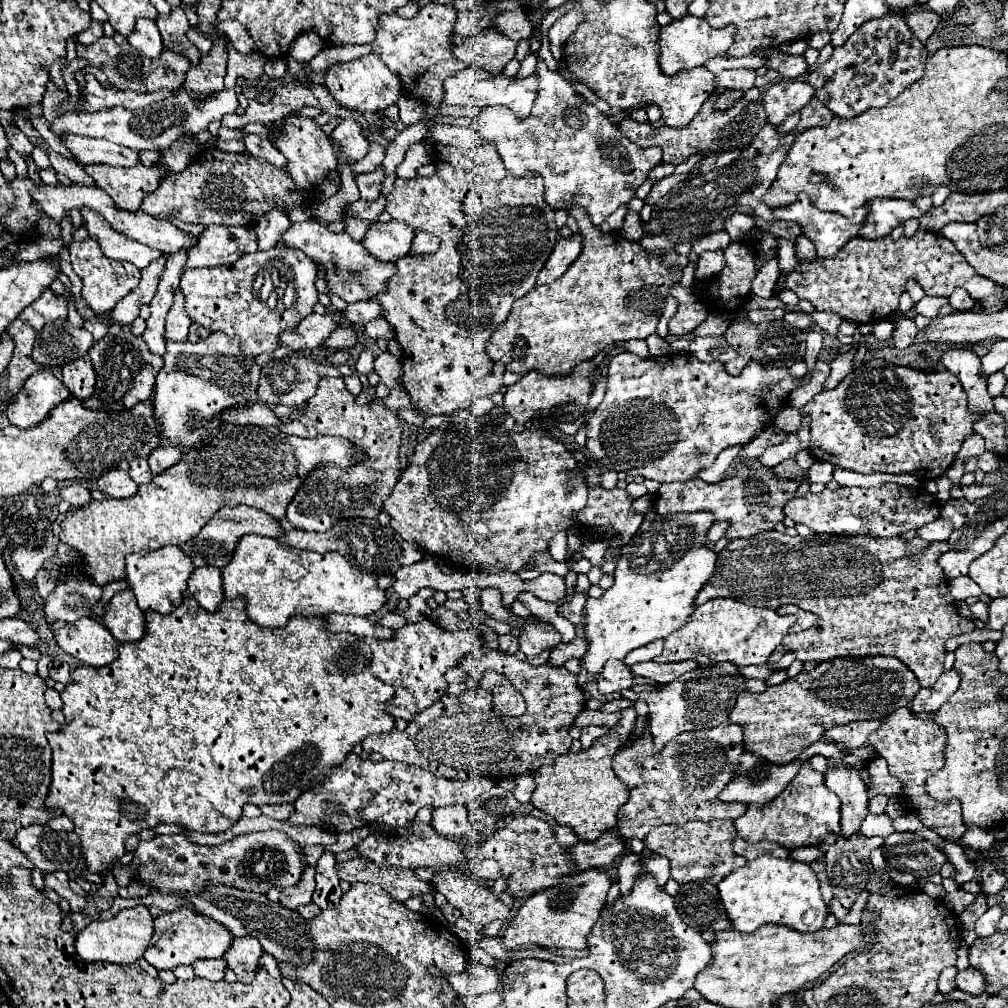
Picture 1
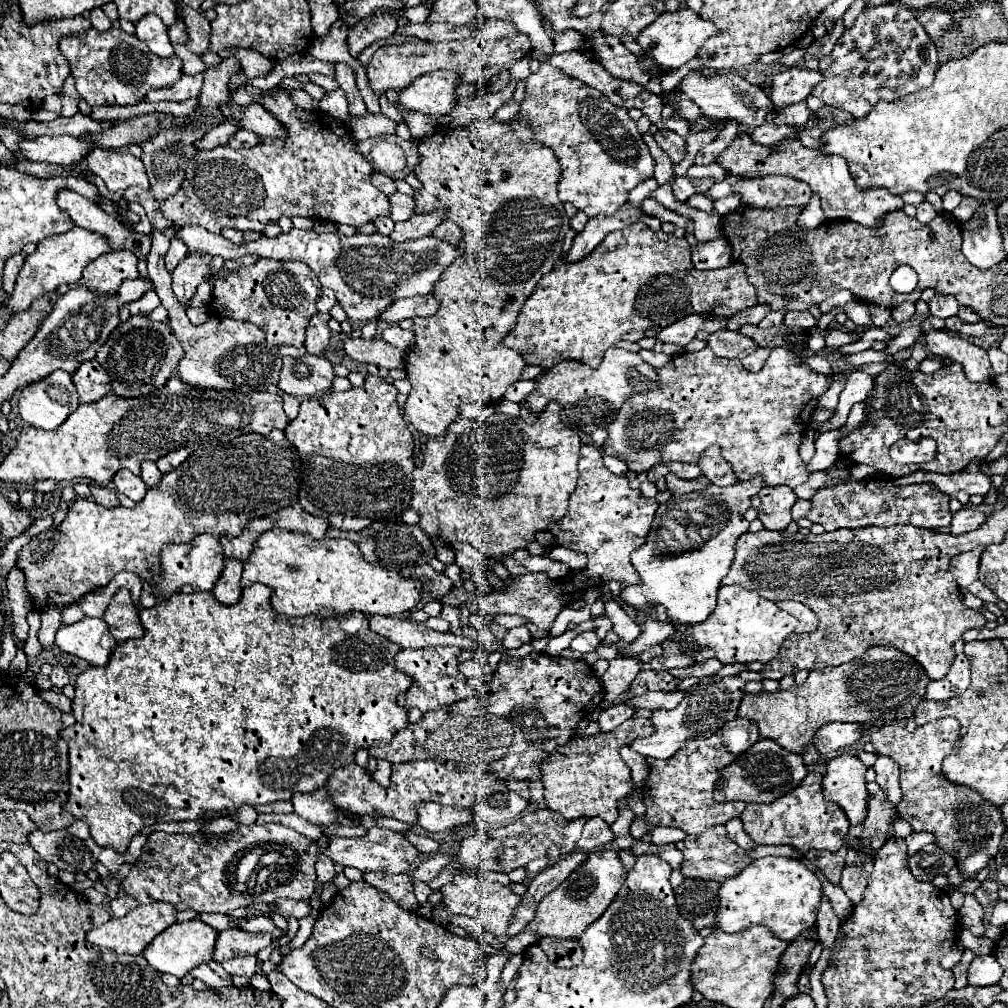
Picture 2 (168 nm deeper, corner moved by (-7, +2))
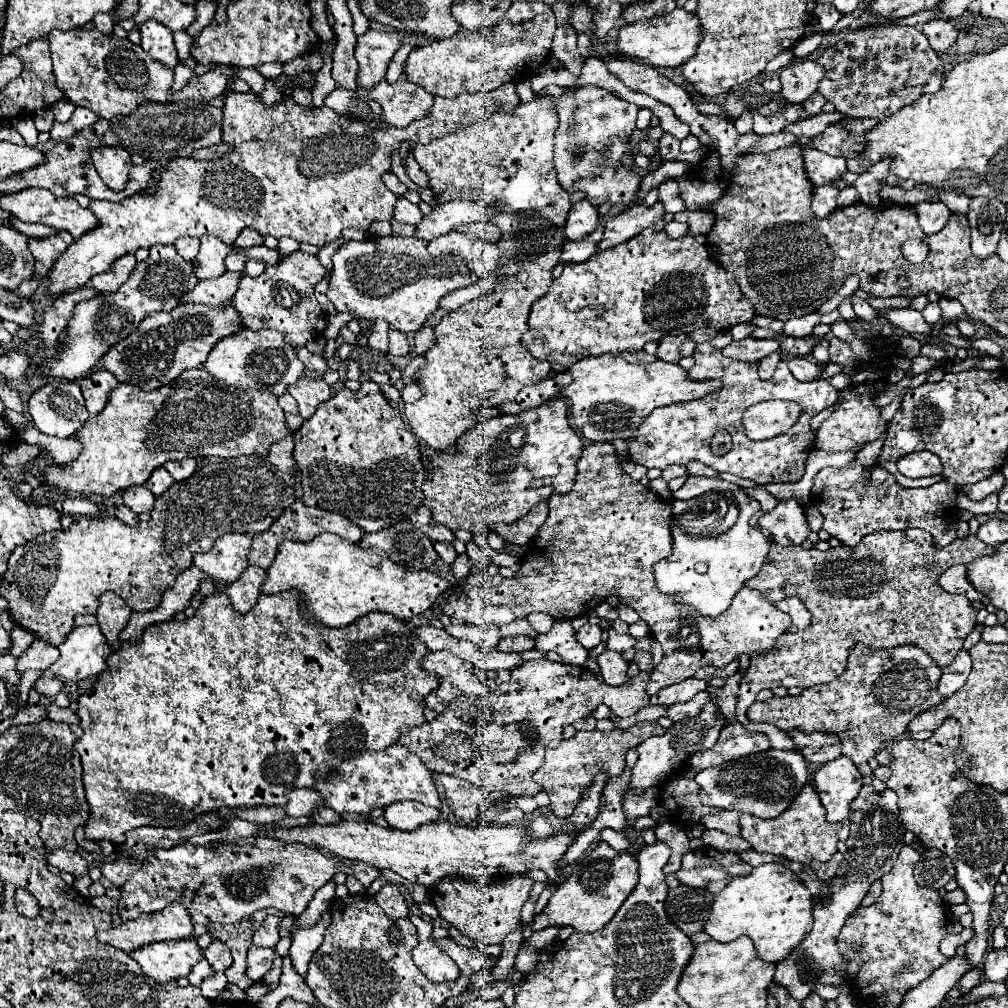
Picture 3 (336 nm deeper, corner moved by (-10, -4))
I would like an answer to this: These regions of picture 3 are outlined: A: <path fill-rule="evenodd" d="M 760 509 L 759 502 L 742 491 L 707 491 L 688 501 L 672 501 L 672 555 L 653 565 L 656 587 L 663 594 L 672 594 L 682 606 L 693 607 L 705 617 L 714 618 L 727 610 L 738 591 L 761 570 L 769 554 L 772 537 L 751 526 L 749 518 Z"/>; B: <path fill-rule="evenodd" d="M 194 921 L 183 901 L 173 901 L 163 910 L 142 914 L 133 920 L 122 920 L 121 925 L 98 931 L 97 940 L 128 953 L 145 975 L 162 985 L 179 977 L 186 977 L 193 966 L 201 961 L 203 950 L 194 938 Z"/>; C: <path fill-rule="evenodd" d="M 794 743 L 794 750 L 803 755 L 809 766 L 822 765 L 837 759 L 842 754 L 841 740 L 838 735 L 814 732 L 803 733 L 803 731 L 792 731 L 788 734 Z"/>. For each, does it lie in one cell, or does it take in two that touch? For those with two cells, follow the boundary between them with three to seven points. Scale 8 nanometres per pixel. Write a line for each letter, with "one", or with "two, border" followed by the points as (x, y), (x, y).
A: one
B: two, border (193, 938), (158, 940), (135, 948), (128, 953)
C: one

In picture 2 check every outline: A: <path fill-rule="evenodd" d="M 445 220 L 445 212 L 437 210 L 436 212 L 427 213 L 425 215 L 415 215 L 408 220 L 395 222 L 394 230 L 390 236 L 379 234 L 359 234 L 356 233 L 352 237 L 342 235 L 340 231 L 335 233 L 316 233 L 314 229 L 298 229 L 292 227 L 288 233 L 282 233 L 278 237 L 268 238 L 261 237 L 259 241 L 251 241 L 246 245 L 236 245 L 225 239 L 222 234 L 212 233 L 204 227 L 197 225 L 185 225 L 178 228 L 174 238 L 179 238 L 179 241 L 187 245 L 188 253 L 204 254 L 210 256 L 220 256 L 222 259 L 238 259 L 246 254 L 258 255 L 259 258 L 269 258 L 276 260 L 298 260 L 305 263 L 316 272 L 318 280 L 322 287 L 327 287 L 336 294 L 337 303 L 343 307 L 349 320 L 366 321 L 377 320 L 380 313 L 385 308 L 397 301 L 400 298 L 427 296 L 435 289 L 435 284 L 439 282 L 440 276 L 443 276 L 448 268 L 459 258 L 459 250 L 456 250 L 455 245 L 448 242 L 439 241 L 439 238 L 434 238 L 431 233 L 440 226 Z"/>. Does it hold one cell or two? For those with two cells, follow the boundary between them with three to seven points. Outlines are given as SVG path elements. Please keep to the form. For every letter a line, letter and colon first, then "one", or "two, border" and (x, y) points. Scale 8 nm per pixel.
A: two, border (431, 234), (402, 242), (396, 242), (390, 236)

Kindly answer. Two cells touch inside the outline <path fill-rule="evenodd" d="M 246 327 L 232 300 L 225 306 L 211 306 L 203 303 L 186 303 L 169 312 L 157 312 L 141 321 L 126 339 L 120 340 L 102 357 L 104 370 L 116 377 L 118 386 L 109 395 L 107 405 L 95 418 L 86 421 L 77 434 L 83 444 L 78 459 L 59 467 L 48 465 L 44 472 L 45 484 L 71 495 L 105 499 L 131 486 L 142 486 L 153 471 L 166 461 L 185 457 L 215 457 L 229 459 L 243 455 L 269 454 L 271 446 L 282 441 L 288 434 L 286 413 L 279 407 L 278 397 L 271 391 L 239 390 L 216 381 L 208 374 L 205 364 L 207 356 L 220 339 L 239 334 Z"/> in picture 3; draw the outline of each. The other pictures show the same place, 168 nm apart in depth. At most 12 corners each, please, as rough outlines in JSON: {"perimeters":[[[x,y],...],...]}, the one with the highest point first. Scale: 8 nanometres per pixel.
{"perimeters":[[[232,300],[141,321],[102,357],[118,384],[159,390],[246,327]],[[206,367],[118,384],[42,481],[111,498],[166,461],[263,457],[287,434],[269,390]]]}

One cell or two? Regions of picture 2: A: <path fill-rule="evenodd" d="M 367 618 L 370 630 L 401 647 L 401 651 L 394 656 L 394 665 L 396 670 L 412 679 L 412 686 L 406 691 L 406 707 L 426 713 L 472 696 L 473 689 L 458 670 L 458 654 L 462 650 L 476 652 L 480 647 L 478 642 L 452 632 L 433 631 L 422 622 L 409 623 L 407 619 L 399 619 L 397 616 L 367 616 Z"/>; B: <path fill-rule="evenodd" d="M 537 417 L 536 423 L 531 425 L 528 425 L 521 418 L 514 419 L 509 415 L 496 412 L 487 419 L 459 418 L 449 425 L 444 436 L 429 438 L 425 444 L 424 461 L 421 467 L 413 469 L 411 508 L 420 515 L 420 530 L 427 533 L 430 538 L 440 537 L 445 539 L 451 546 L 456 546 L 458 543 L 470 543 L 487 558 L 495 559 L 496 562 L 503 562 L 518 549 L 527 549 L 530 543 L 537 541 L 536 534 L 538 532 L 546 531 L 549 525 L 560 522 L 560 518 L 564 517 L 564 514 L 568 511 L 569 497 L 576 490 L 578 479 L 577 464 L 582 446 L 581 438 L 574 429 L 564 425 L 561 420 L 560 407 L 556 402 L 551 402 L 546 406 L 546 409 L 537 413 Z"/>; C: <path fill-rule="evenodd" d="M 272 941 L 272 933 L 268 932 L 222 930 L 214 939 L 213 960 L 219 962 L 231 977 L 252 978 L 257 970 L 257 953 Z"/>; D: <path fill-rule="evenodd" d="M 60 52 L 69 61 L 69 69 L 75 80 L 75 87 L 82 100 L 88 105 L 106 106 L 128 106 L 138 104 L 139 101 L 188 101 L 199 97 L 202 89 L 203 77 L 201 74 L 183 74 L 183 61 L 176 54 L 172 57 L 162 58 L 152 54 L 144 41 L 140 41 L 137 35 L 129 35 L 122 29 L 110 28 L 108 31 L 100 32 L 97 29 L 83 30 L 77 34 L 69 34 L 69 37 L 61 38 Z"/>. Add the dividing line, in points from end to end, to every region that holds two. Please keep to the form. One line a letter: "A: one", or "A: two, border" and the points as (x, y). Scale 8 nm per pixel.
A: two, border (401, 649), (438, 644), (453, 645), (463, 649)
B: one
C: two, border (255, 956), (250, 953), (241, 953), (219, 962)
D: two, border (183, 75), (170, 86), (150, 90), (143, 99)

